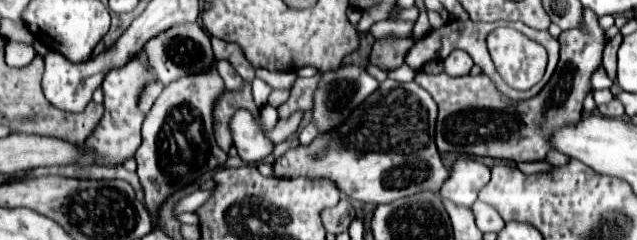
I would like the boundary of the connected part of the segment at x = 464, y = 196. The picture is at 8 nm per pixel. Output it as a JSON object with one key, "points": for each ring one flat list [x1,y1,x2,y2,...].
{"points":[[460,156,450,168,450,176,442,186,442,198,452,200,460,206,472,206,476,202,478,190,490,180,490,168,472,156]]}

